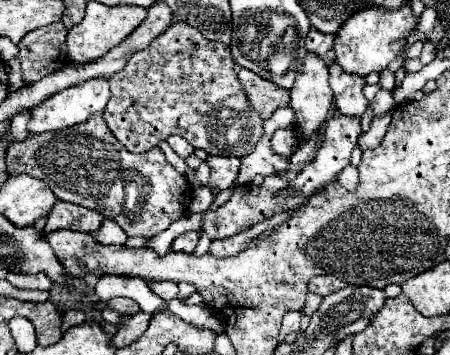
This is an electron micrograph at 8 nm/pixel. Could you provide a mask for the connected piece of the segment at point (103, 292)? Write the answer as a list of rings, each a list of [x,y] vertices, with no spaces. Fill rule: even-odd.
[[[102,276],[96,284],[96,296],[104,302],[116,296],[132,298],[148,314],[156,312],[164,304],[164,300],[158,294],[154,294],[144,280],[134,276]]]

